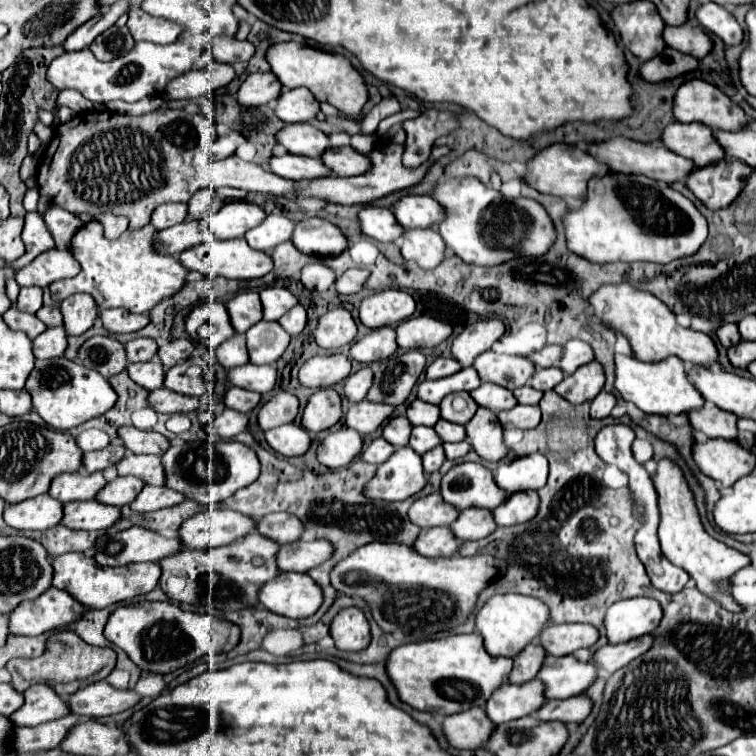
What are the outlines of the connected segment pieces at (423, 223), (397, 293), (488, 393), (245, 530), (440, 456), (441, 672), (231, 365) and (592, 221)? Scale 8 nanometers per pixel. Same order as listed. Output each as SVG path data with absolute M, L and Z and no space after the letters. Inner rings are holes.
M407 195L397 201L393 205L393 213L405 229L427 229L445 219L445 209L437 201L433 201L433 197L419 195Z
M383 289L365 297L359 307L359 319L369 329L395 325L415 313L415 301L401 289Z
M481 383L471 393L471 397L477 401L477 405L493 409L497 413L505 411L505 409L513 409L517 405L515 395L509 389L505 389L501 385L495 385L495 383Z
M209 509L187 519L179 529L179 537L181 541L185 541L187 549L209 549L231 545L233 541L253 533L255 529L257 521L247 515Z
M435 447L435 449L431 449L431 451L427 451L423 455L423 469L427 473L433 473L433 471L437 471L443 465L443 461L445 461L443 447Z
M479 633L407 643L391 651L387 657L387 673L397 687L401 701L417 711L437 715L453 715L471 707L485 707L493 691L507 683L511 667L513 659L493 657L485 651Z
M235 335L233 339L225 341L217 351L217 359L225 369L235 369L239 365L249 363L247 347L245 347L245 335Z
M611 171L605 177L593 177L589 181L589 191L583 205L565 215L565 235L569 249L591 263L649 261L665 265L675 259L691 257L699 251L707 239L707 221L687 197L669 185L661 181L649 181L649 177L633 177Z

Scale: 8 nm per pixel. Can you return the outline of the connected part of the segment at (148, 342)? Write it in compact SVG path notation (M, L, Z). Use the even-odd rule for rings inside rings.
M133 339L125 345L125 349L127 349L127 359L131 363L143 363L155 357L157 343L153 339Z

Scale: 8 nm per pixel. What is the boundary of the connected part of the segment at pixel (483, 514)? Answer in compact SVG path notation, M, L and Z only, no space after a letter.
M469 507L459 513L459 519L451 525L451 529L461 541L477 541L493 533L497 529L497 523L489 509Z

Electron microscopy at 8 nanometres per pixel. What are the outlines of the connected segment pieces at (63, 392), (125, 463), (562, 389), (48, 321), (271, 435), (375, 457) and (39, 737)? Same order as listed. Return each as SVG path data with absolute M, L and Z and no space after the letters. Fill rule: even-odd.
M65 357L53 361L35 361L35 369L29 375L25 389L33 397L33 409L49 427L57 431L69 431L93 417L103 415L117 403L117 393L113 393L113 387L105 377Z
M125 455L117 463L119 475L135 475L141 477L149 485L165 485L165 469L161 457L145 457L145 455Z
M593 361L589 365L579 367L573 375L565 377L555 387L555 391L561 397L565 397L569 403L579 405L579 403L585 403L585 401L593 401L599 395L599 391L603 389L603 385L605 385L603 365Z
M41 307L41 309L37 311L37 317L39 317L47 327L59 327L59 325L63 325L63 317L61 317L59 307Z
M293 423L265 431L265 439L271 449L283 457L301 457L311 447L309 433Z
M379 437L379 439L375 439L375 441L363 451L361 459L367 461L367 463L379 465L379 463L385 463L387 457L393 455L393 451L395 451L395 447L393 447L391 443L387 443L383 437Z
M69 713L63 719L53 723L37 725L37 727L17 727L13 731L13 749L17 753L39 751L39 749L57 749L61 741L67 737L69 729L73 729L81 721L79 715Z

